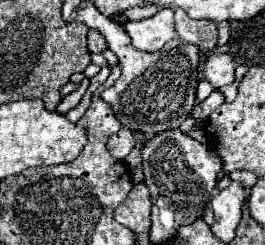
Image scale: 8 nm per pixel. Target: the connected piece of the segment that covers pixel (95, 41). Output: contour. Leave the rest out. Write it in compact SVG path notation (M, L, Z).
M89 29L89 41L87 41L87 47L93 51L93 53L103 53L107 49L107 41L101 33L97 33L97 29Z

